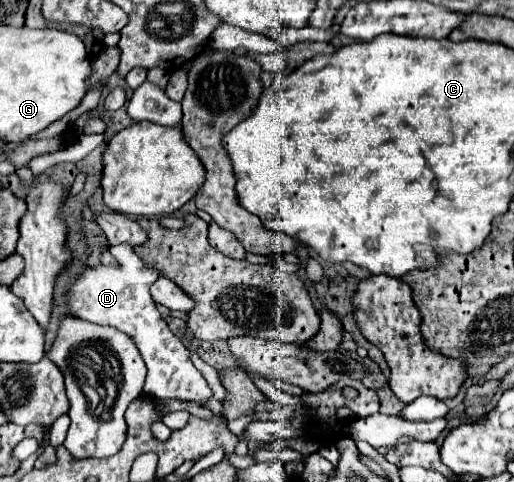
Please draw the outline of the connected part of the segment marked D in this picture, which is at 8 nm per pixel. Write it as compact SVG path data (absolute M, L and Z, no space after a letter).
M130 245L110 247L116 265L86 265L84 271L68 283L66 307L72 315L86 319L90 323L112 325L126 333L138 347L148 375L144 383L144 393L156 399L180 399L180 401L206 401L212 397L210 387L202 373L188 359L188 349L182 341L168 329L166 321L156 309L150 297L150 285L160 277L160 273L148 269Z

